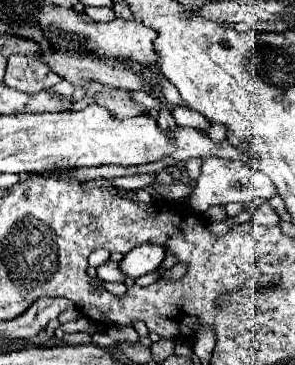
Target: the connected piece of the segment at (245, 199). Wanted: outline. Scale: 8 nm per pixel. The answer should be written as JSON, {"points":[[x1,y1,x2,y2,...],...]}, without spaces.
{"points":[[209,157,207,161,203,161,201,167,201,177,197,179,197,187,193,189,191,197,189,197,189,205,195,211,207,211,211,205,227,205,231,201,239,201,239,203,249,203,253,199,271,199,277,195,275,185,269,181,267,175,263,175,257,169,251,169,249,165,243,163,233,163,233,161,223,161,219,157]]}

